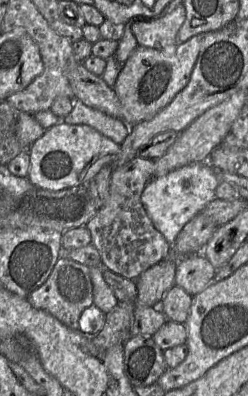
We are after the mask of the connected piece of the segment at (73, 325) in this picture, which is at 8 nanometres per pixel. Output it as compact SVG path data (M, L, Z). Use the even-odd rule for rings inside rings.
M61 255L47 280L30 292L27 300L34 308L48 312L68 328L79 330L81 313L93 304L90 268Z

